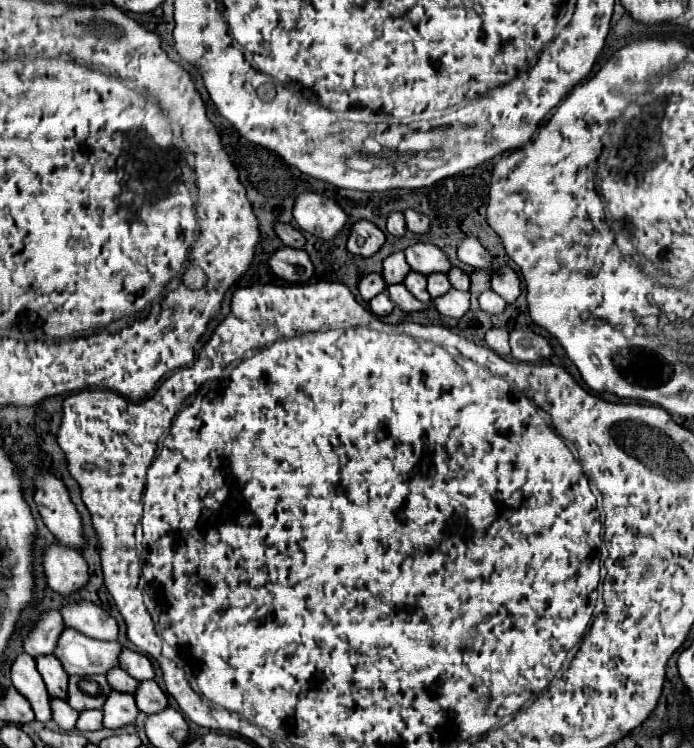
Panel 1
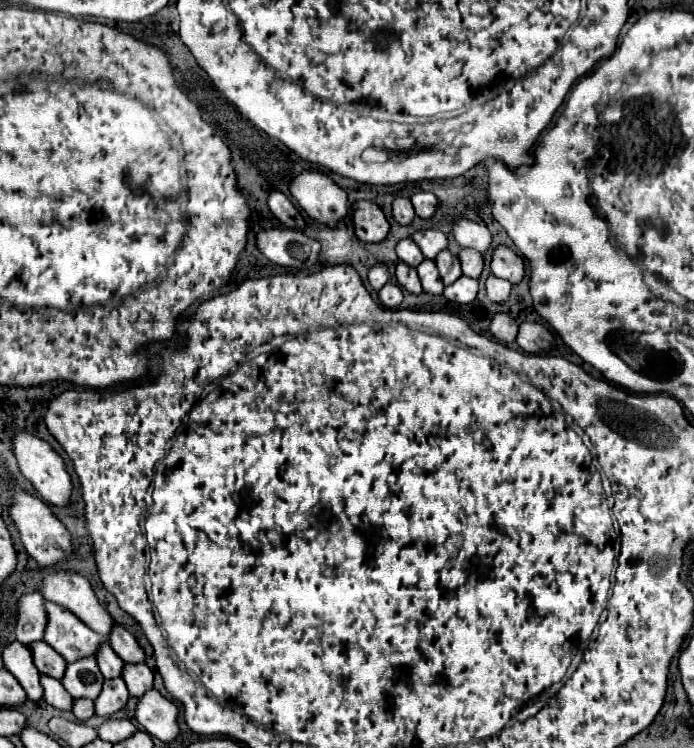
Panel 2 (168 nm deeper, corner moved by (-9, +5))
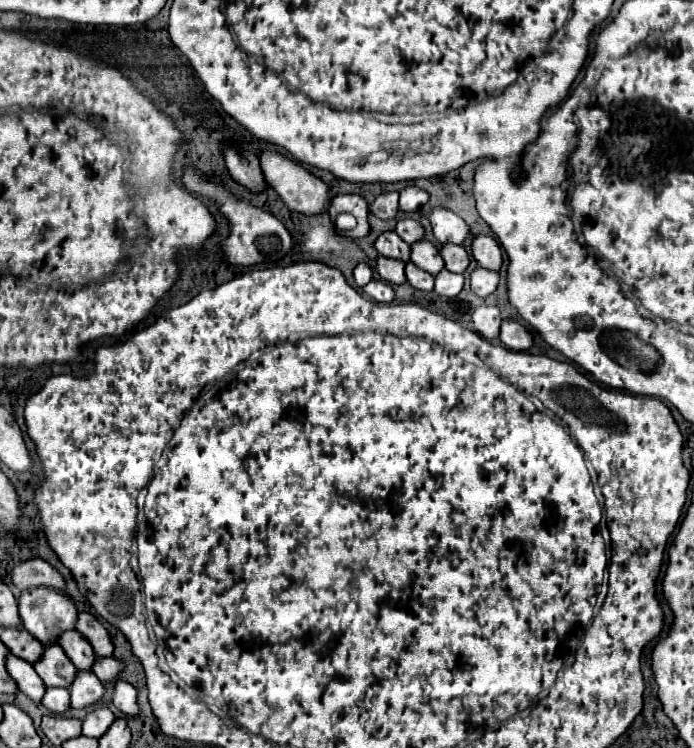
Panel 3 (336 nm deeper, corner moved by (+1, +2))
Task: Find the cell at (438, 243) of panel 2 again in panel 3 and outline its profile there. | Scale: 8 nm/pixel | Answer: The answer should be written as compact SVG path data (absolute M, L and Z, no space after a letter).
M400 219L400 221L396 223L396 233L398 233L408 245L424 239L424 229L422 229L422 225L420 225L416 219Z

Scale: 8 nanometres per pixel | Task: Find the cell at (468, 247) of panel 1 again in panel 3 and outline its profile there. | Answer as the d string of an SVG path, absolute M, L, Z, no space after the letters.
M434 207L432 209L430 223L432 223L434 237L440 243L462 245L464 239L468 237L468 231L470 231L470 227L466 225L464 219L460 219L456 213L452 213L450 209L444 209L444 207Z

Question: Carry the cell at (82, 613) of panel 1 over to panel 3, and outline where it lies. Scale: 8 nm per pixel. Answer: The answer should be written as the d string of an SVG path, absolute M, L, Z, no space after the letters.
M28 559L12 569L14 585L24 591L30 587L52 587L64 591L62 575L44 559Z

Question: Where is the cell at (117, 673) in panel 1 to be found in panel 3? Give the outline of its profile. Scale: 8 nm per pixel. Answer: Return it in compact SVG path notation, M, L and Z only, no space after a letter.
M66 631L58 637L58 645L64 649L64 653L70 657L70 661L76 665L76 669L90 669L96 655L86 639L78 631Z

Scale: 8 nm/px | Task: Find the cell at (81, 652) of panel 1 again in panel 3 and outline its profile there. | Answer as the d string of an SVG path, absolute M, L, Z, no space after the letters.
M34 587L34 591L22 591L18 597L18 611L22 625L42 643L56 643L60 631L74 629L78 617L76 605L62 591L50 591L48 587Z

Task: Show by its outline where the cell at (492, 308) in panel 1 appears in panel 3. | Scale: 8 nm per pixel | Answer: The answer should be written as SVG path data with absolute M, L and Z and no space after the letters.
M476 267L476 269L470 273L470 287L472 287L472 291L474 291L478 297L490 295L490 293L496 289L496 285L498 285L498 273L496 273L496 271Z

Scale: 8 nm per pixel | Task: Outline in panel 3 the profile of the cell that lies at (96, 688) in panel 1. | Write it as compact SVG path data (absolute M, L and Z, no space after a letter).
M50 643L50 647L44 647L42 659L38 659L38 663L34 663L34 669L46 687L64 687L66 689L66 687L70 687L70 683L74 681L74 675L76 675L74 663L66 657L62 647L54 645L54 643Z

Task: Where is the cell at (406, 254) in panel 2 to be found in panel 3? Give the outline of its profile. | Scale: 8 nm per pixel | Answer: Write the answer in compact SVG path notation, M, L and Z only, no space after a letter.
M386 231L382 233L376 243L374 243L376 251L382 257L392 257L392 259L402 259L402 261L410 261L410 245L404 243L394 231Z

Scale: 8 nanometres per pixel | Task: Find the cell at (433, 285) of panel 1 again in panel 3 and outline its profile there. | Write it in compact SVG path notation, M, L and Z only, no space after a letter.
M422 239L420 243L410 245L410 261L414 265L418 265L420 269L432 273L432 275L436 275L444 269L444 261L442 261L438 249L426 239Z

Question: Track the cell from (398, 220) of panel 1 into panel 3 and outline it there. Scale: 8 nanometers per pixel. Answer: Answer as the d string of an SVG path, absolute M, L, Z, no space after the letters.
M382 193L370 205L370 211L380 219L394 219L398 215L398 193Z

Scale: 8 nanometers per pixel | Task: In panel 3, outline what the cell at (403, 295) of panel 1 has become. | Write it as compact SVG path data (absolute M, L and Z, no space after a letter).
M378 257L376 259L376 271L378 275L388 281L388 283L404 283L406 275L404 275L404 265L400 259L390 259L390 257Z

